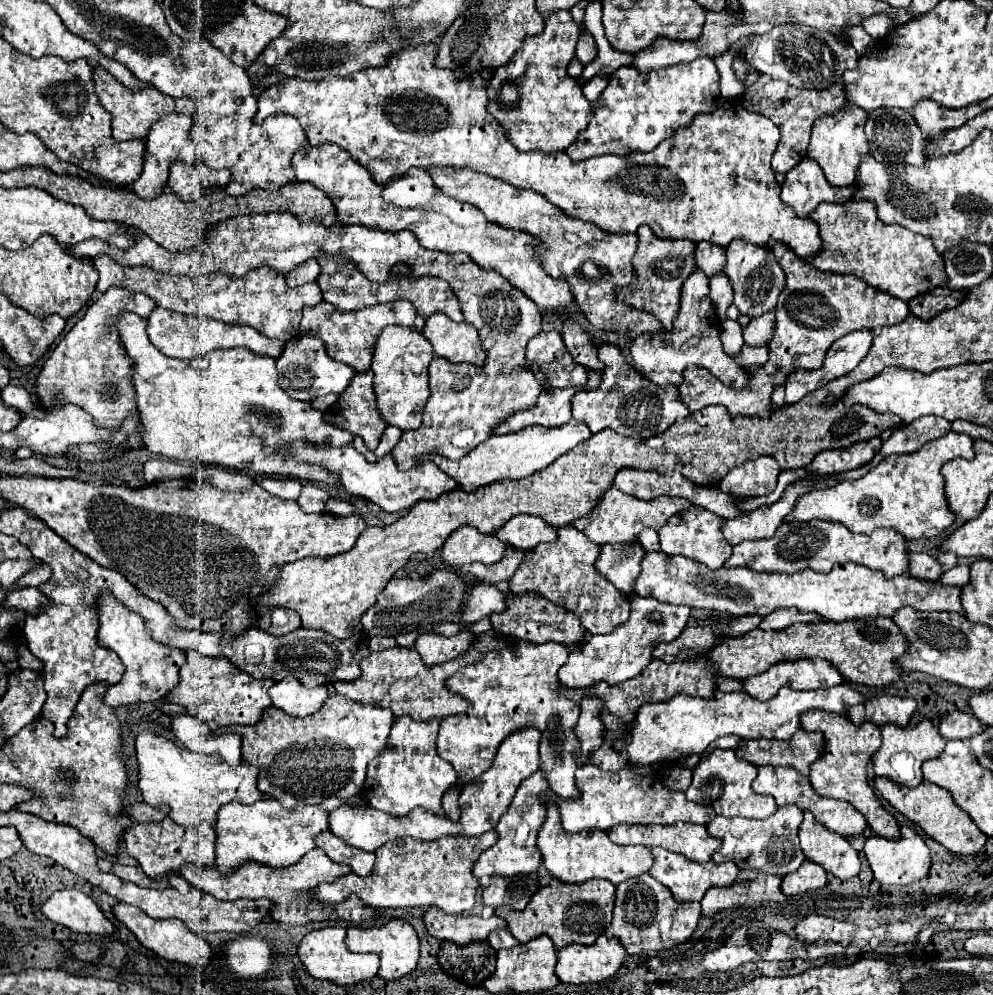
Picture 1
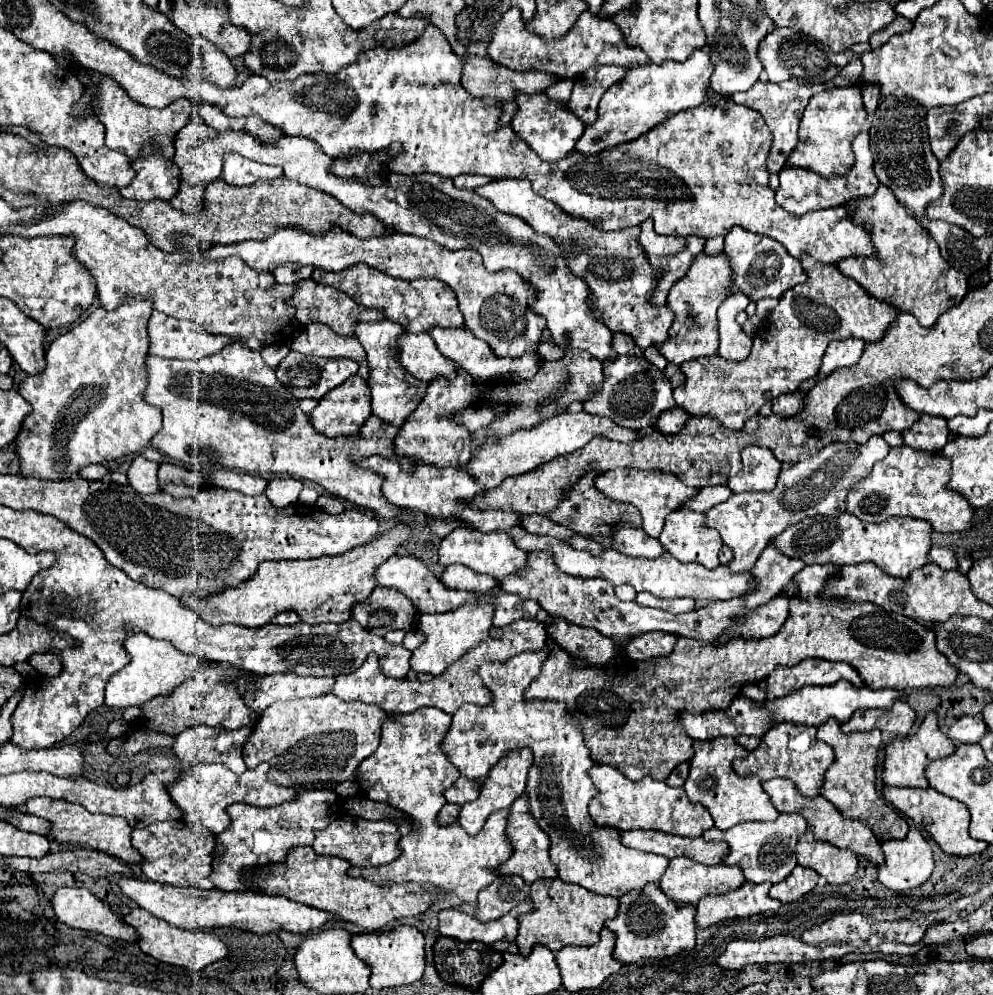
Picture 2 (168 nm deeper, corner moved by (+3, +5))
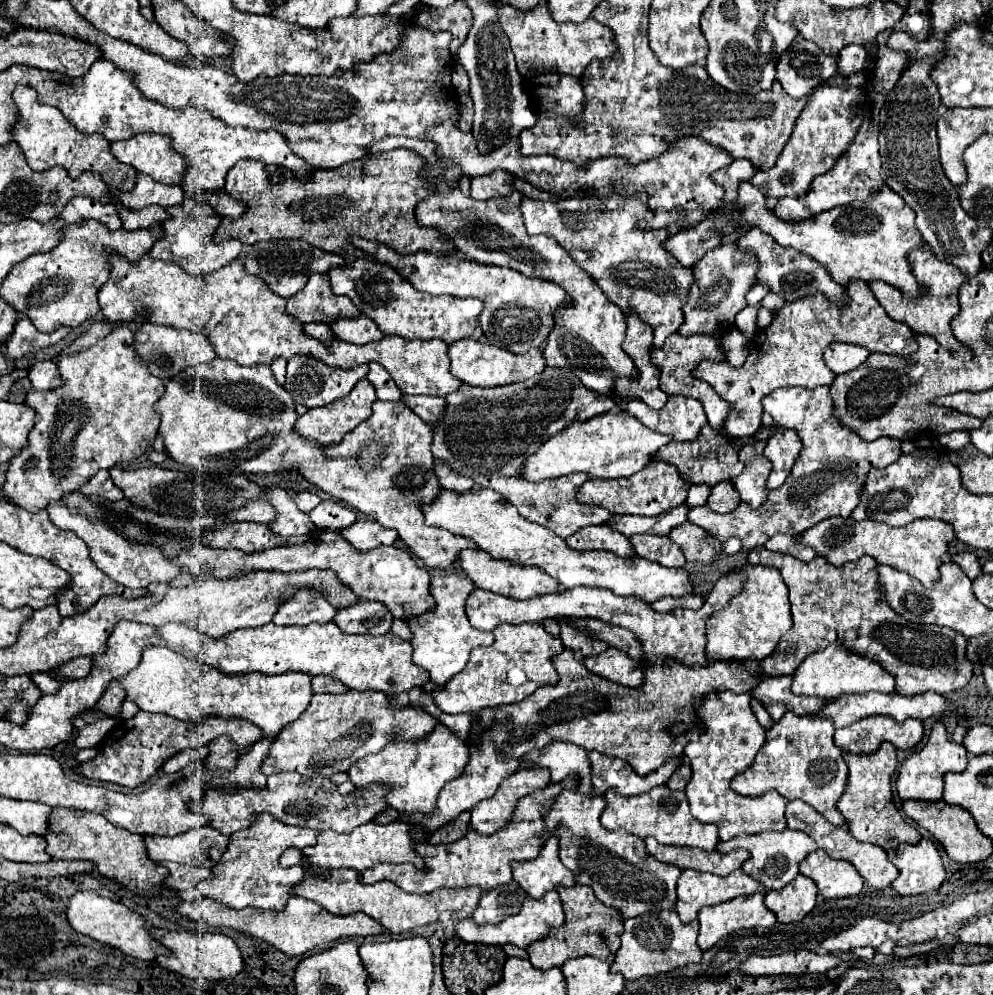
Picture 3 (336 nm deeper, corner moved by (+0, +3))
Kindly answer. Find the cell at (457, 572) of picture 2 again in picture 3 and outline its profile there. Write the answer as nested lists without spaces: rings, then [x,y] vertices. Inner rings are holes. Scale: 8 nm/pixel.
[[[444,575],[444,577],[432,577],[430,583],[430,591],[436,599],[436,609],[432,613],[420,615],[420,617],[412,617],[408,621],[410,631],[412,631],[412,647],[414,647],[414,655],[412,661],[426,669],[430,673],[430,679],[436,685],[444,685],[446,681],[450,681],[458,671],[464,669],[468,655],[474,647],[482,647],[482,645],[492,645],[494,643],[494,635],[492,633],[484,633],[474,629],[464,613],[464,601],[466,597],[476,589],[476,585],[472,583],[472,579],[468,579],[466,575]]]

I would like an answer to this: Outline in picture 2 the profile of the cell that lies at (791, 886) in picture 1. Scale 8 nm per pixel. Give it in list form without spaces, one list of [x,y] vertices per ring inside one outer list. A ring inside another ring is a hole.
[[[797,865],[797,869],[793,869],[793,873],[781,881],[781,885],[773,885],[769,891],[769,897],[781,901],[781,903],[791,903],[801,899],[803,895],[807,895],[815,885],[817,885],[819,877],[817,873],[813,873],[813,869],[805,869],[801,865]]]

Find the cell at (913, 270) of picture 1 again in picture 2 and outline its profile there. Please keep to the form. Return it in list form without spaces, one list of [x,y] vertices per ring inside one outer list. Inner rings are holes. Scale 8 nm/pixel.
[[[881,185],[873,197],[847,203],[853,221],[865,223],[871,231],[871,241],[877,249],[873,257],[847,257],[837,263],[837,269],[855,279],[871,297],[885,301],[901,313],[911,313],[923,327],[933,327],[941,313],[957,305],[967,289],[969,279],[965,273],[951,269],[941,257],[937,243],[909,217],[907,209],[893,197],[891,189]]]

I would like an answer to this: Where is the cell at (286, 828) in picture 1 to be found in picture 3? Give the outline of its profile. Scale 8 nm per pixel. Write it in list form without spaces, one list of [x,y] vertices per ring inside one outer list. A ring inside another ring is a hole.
[[[260,813],[256,815],[248,829],[230,835],[230,843],[220,861],[212,867],[212,875],[198,887],[208,899],[228,907],[252,905],[262,909],[284,909],[286,901],[290,899],[290,887],[300,881],[304,869],[300,867],[284,869],[278,863],[278,859],[288,847],[304,849],[312,843],[316,843],[316,831],[308,827],[292,827],[274,819],[268,813]]]

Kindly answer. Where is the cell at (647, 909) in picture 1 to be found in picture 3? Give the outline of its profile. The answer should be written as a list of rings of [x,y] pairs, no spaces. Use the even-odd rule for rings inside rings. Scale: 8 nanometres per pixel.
[[[660,911],[632,917],[624,923],[624,933],[620,935],[622,945],[614,957],[612,971],[622,973],[626,979],[638,979],[642,975],[666,973],[686,963],[698,963],[702,959],[702,951],[696,943],[696,935],[698,935],[698,921],[682,923],[674,911]]]

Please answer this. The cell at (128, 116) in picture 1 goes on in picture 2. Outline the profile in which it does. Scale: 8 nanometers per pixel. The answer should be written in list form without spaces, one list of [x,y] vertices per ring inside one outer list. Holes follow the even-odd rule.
[[[77,69],[77,77],[87,83],[87,85],[99,85],[99,93],[93,99],[95,107],[101,109],[99,119],[105,125],[105,145],[109,149],[123,151],[129,161],[135,161],[143,153],[143,145],[155,143],[161,147],[161,155],[171,159],[175,155],[173,149],[173,139],[181,127],[187,125],[191,113],[193,113],[193,103],[191,101],[175,101],[173,105],[165,109],[151,109],[141,103],[135,103],[119,85],[115,85],[111,79],[101,77],[99,73],[93,73],[89,69]]]

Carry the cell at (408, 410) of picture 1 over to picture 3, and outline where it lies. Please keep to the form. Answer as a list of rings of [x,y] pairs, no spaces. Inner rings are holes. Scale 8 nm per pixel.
[[[360,315],[356,319],[336,319],[330,325],[332,333],[348,343],[370,343],[370,341],[378,341],[384,333],[376,327],[376,323],[372,319],[368,319],[366,315]]]

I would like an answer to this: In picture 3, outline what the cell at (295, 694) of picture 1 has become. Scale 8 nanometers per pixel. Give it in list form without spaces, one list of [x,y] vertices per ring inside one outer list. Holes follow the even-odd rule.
[[[146,647],[142,651],[140,665],[120,679],[126,699],[136,703],[142,711],[166,713],[182,721],[202,721],[206,715],[220,715],[248,719],[262,729],[264,739],[274,739],[278,731],[300,717],[312,699],[312,677],[290,671],[284,675],[228,675],[220,669],[182,657],[180,653],[166,647]]]

